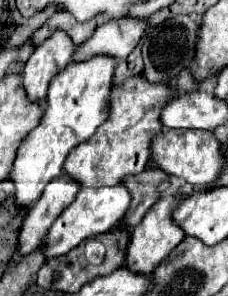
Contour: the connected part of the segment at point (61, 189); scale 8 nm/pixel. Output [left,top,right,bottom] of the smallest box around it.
[18,174,82,254]

